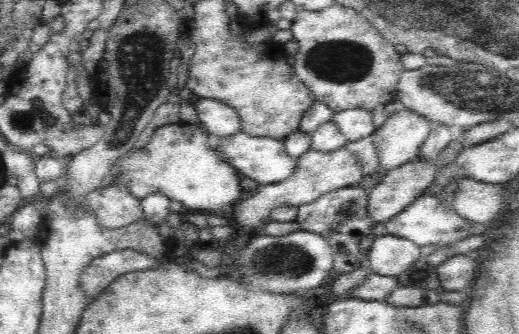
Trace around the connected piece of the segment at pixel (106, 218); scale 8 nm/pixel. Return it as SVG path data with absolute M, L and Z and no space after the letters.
M114 183L105 189L93 190L86 196L86 204L88 204L87 211L97 217L97 224L107 229L123 228L143 217L140 199L129 193L127 185L123 183Z

